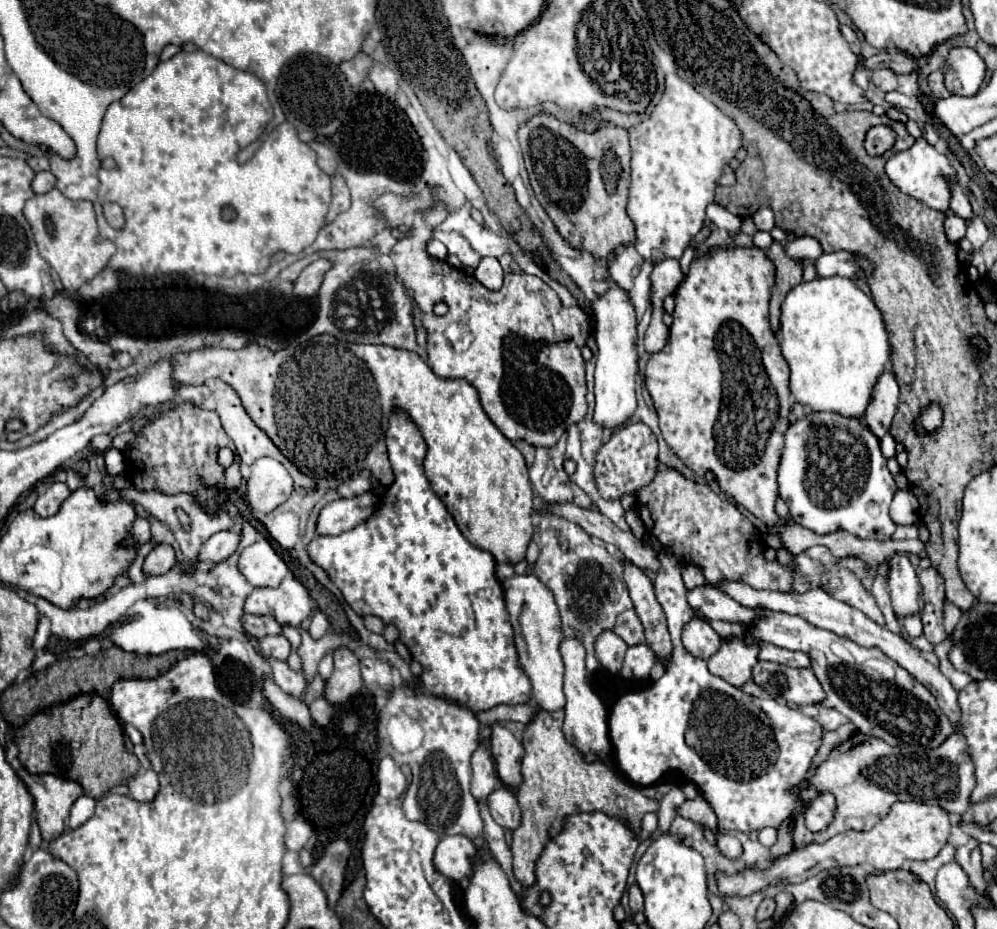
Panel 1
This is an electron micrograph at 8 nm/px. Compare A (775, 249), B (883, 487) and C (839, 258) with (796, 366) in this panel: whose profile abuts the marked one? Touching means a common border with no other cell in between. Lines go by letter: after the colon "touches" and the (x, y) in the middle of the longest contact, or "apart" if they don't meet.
A: touches (782, 304)
B: touches (837, 413)
C: touches (835, 275)

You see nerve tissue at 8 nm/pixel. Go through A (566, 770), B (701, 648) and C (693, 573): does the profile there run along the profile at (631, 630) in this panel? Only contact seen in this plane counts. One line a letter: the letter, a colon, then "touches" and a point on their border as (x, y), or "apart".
A: apart
B: apart
C: apart

